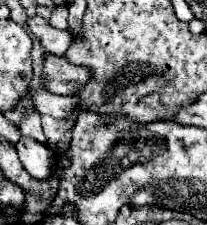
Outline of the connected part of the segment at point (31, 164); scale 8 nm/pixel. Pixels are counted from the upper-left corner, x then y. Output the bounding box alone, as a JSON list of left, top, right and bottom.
[16,137,52,181]

